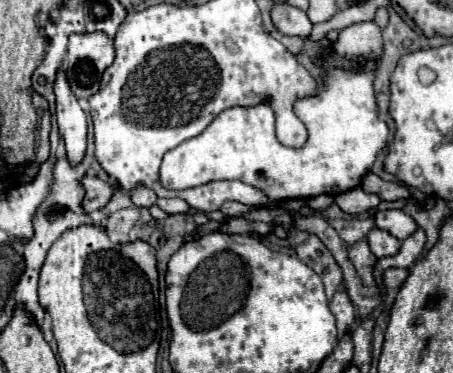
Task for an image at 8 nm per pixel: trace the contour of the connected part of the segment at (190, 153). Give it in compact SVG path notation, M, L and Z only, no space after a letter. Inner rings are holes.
M374 36L374 50L360 50L358 64L362 72L342 68L328 70L322 76L322 84L318 86L314 96L298 98L294 102L294 114L304 122L308 130L308 140L302 148L288 148L278 142L274 132L274 110L270 104L262 102L256 106L232 106L222 110L202 134L182 142L180 146L164 154L160 166L160 184L168 190L186 190L214 180L240 180L262 190L270 200L314 198L320 194L338 196L346 190L356 188L374 164L378 152L386 146L388 138L388 126L378 118L378 104L374 92L374 76L382 52L382 36Z

